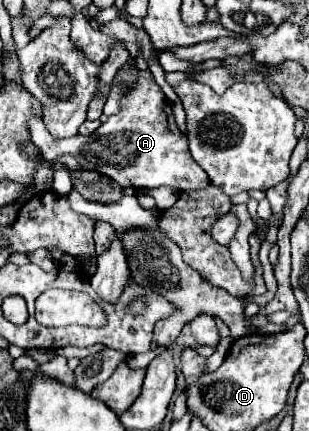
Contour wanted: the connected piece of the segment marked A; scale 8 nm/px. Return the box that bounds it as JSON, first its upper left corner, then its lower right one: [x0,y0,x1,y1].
[29,72,209,190]

